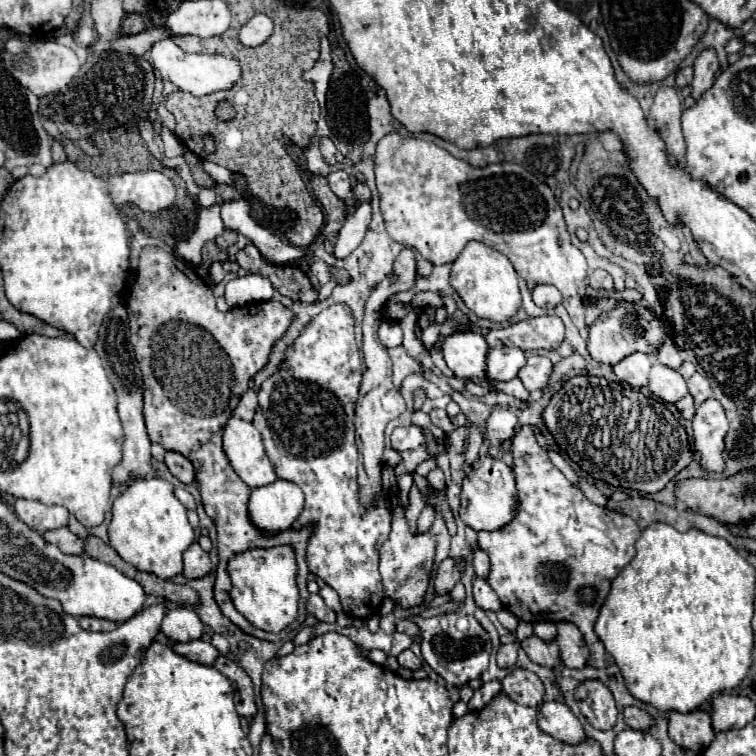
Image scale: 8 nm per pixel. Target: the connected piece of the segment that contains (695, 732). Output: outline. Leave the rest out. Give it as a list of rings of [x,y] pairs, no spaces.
[[[670,711],[668,729],[670,739],[674,743],[678,743],[682,749],[692,749],[696,753],[702,753],[716,735],[710,723],[710,715],[704,711],[690,711],[690,713]]]

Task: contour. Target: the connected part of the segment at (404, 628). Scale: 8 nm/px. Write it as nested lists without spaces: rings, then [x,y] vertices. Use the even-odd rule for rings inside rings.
[[[398,619],[398,621],[396,621],[396,631],[406,633],[406,635],[410,635],[410,637],[416,637],[416,635],[418,635],[418,641],[420,641],[420,629],[418,629],[412,621],[408,621],[408,619]]]

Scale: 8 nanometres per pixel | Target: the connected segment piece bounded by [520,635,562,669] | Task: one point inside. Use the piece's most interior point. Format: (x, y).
(542, 653)

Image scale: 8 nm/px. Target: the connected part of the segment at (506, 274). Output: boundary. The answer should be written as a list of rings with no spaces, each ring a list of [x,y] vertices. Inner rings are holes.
[[[470,241],[464,247],[464,251],[458,255],[458,259],[454,261],[454,267],[450,273],[450,285],[458,291],[464,305],[480,319],[504,323],[512,319],[522,307],[522,295],[518,289],[518,273],[512,267],[510,259],[502,255],[500,251],[478,241]]]

